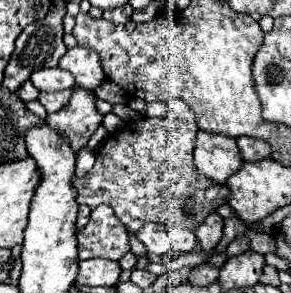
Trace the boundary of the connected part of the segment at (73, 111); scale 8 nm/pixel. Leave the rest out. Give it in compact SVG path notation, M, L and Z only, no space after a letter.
M79 85L73 87L73 97L67 107L47 115L47 125L63 133L71 141L71 149L77 153L87 145L91 135L103 123L103 115L95 107L95 95Z

